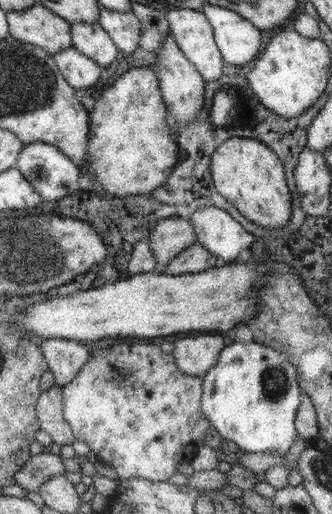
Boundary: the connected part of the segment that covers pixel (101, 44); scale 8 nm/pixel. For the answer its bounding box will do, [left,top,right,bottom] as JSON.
[71,22,119,68]

